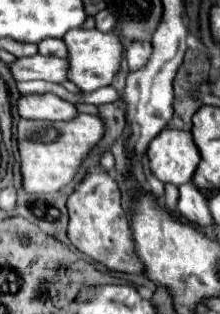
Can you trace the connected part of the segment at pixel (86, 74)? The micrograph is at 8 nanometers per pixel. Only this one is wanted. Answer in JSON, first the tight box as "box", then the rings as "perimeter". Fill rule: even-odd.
{"box":[63,29,123,93],"perimeter":[[[73,29],[73,31],[65,33],[63,41],[65,41],[67,51],[69,51],[69,55],[67,55],[67,63],[69,63],[67,79],[79,91],[89,93],[89,91],[95,91],[99,87],[111,85],[115,73],[119,71],[119,63],[121,63],[121,55],[123,55],[123,47],[113,33],[101,33],[97,29],[91,29],[91,31]]]}

